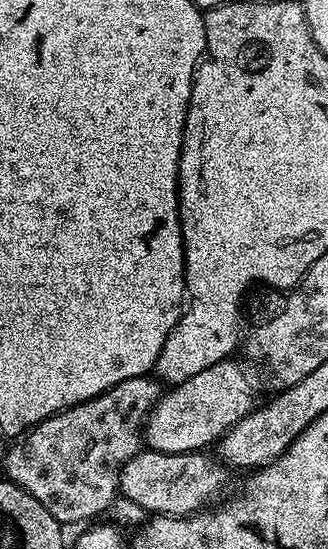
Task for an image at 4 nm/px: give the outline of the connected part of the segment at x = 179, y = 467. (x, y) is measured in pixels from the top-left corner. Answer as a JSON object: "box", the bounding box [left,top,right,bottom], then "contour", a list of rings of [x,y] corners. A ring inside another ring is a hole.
{"box":[119,448,229,518],"contour":[[[144,448],[120,469],[119,493],[123,497],[125,494],[134,505],[149,510],[149,515],[184,518],[209,509],[227,488],[228,474],[229,467],[208,452],[163,454]]]}

